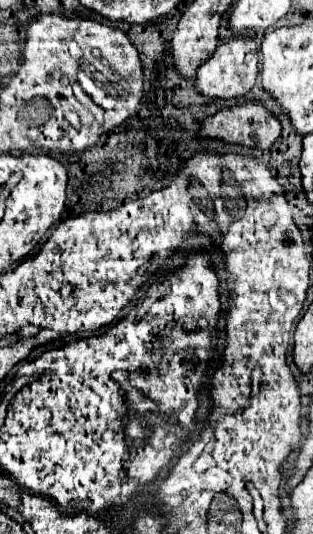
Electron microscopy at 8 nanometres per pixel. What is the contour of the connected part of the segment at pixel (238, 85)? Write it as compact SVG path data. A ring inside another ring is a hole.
M232 36L216 46L216 52L198 68L196 90L208 98L238 98L250 92L258 74L258 44L254 36Z

